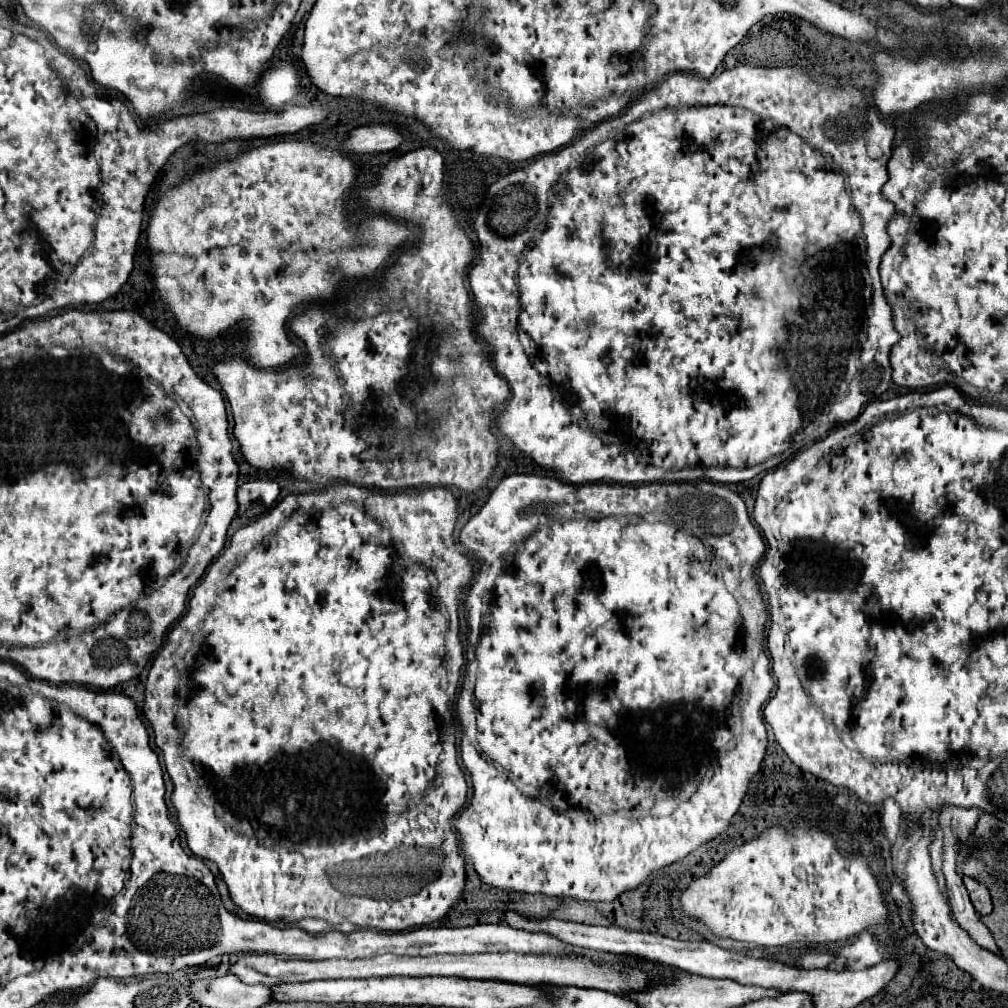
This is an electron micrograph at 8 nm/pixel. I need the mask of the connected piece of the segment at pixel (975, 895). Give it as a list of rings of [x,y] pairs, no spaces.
[[[964,878],[964,886],[966,886],[968,894],[970,894],[970,900],[972,900],[976,912],[980,916],[990,914],[992,912],[992,900],[990,900],[990,892],[986,890],[986,886],[982,886],[980,882],[976,882],[972,878]]]

